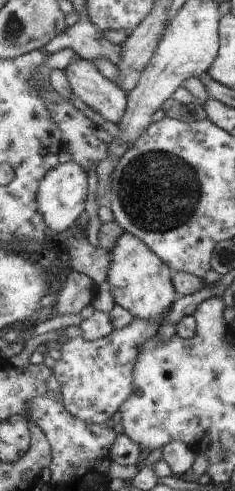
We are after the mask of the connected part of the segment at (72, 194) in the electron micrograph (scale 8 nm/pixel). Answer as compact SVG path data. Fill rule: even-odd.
M72 162L60 163L58 167L51 169L40 183L38 194L40 211L44 216L44 223L48 229L56 235L67 235L80 217L86 211L88 201L88 175L80 164Z

